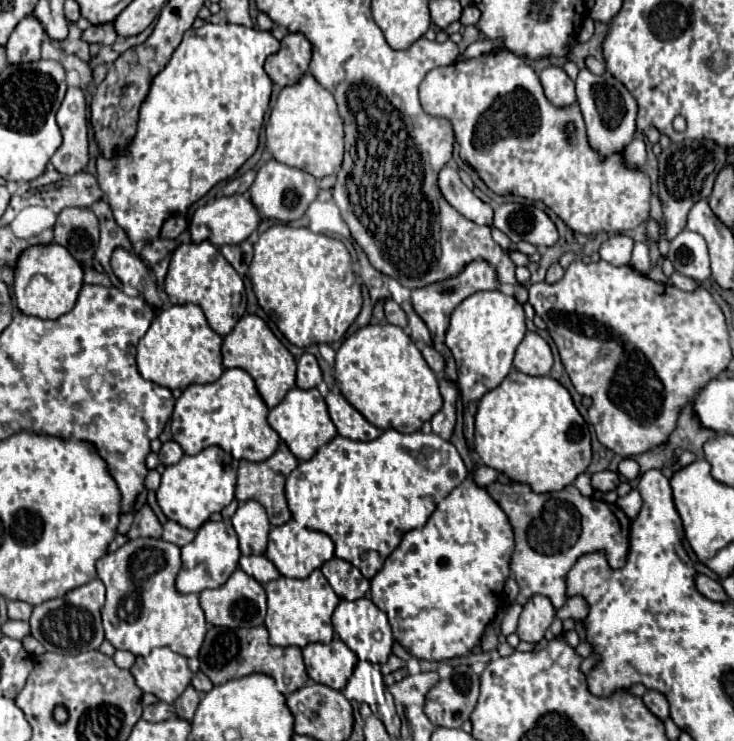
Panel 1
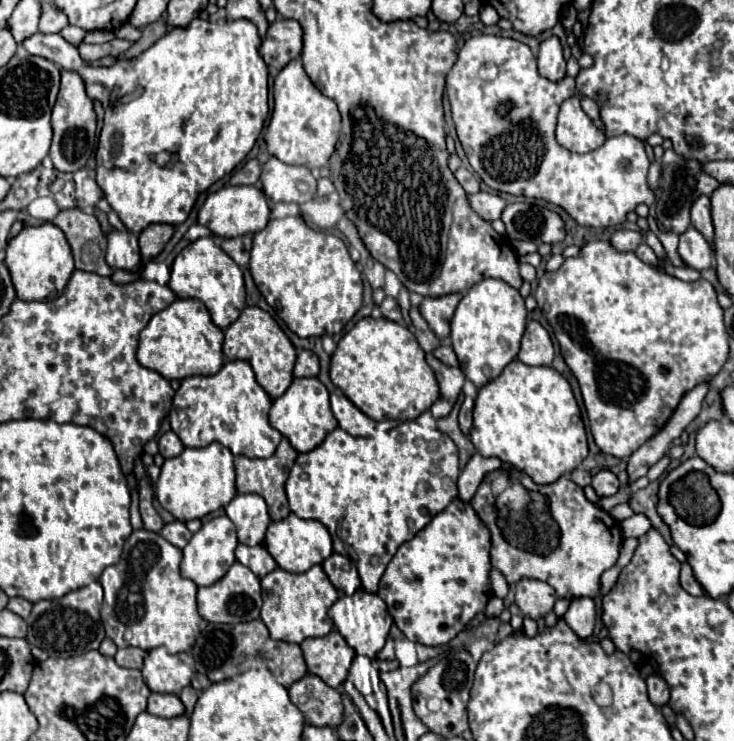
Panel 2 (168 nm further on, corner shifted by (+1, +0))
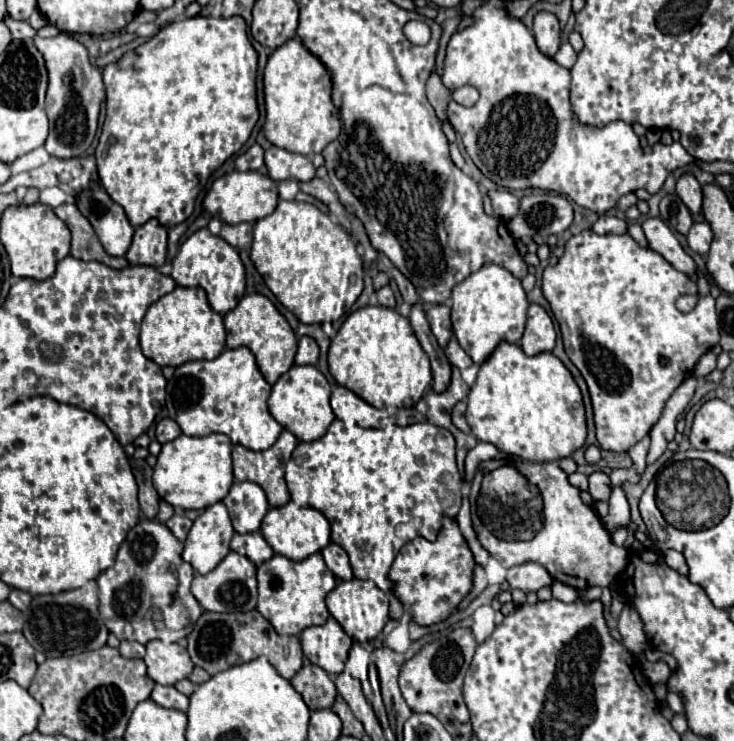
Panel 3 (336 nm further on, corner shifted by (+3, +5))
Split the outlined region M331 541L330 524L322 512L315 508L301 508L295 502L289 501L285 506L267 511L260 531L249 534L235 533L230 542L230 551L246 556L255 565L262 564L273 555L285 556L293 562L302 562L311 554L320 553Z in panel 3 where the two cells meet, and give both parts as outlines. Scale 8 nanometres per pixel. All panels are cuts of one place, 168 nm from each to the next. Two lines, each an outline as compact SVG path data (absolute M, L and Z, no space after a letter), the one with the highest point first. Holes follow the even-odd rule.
M292 501L287 502L285 506L270 508L263 518L260 531L273 549L274 555L285 556L293 562L302 562L311 554L320 553L332 541L330 524L325 515L315 508L301 508Z
M261 531L249 534L235 533L230 542L230 551L246 556L255 565L262 564L274 555L273 549L265 541Z

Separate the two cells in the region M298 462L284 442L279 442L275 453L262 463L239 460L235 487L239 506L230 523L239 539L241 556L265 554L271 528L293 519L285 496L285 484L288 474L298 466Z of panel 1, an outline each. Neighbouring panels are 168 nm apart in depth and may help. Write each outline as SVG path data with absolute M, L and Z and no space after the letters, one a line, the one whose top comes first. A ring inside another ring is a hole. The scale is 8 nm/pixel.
M279 442L275 453L266 461L262 461L262 463L239 460L235 499L239 502L258 501L266 509L266 514L272 527L288 523L293 517L285 496L285 484L288 474L298 466L298 462L298 459L292 455L292 452L284 442Z
M258 501L239 502L230 521L239 539L241 556L265 554L272 526Z

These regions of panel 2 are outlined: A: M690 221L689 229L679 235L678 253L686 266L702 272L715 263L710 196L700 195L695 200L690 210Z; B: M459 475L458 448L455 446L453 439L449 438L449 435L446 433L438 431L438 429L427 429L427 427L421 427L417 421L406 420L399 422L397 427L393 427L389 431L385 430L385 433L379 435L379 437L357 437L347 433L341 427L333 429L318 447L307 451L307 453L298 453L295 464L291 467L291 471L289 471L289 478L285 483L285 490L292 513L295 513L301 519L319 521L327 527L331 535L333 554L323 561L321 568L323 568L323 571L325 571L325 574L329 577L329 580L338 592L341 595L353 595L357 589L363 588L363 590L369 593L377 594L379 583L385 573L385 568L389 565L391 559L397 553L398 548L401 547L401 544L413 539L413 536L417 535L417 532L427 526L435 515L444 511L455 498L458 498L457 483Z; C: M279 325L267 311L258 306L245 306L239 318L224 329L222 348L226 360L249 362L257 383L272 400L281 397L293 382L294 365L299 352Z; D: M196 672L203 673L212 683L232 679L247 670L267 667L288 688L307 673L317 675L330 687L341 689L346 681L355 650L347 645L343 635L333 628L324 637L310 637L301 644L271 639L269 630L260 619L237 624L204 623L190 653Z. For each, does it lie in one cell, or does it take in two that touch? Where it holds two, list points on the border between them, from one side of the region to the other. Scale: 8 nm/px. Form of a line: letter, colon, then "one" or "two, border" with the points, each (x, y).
A: two, border (691, 226), (694, 226), (711, 244)
B: two, border (333, 552), (345, 554), (352, 560), (362, 587)
C: one
D: two, border (300, 644), (304, 663), (308, 671)

